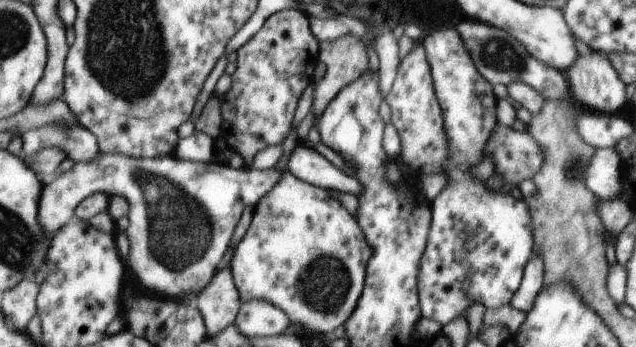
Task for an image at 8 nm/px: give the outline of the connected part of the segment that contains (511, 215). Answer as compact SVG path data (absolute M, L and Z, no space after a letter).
M456 29L434 31L424 37L423 45L428 65L431 68L431 80L434 82L435 96L438 98L439 108L443 113L444 133L448 139L448 155L442 165L442 174L448 177L446 187L432 199L430 231L426 239L424 253L420 255L420 313L426 319L432 319L442 326L450 323L452 319L466 313L472 303L480 303L486 309L496 309L506 305L516 291L522 269L532 255L531 214L528 205L522 199L512 199L509 193L494 193L486 187L486 183L476 181L470 175L470 169L480 163L484 153L484 143L488 141L494 125L496 125L495 105L498 99L492 94L492 86L472 65L468 51L464 49L460 35Z

